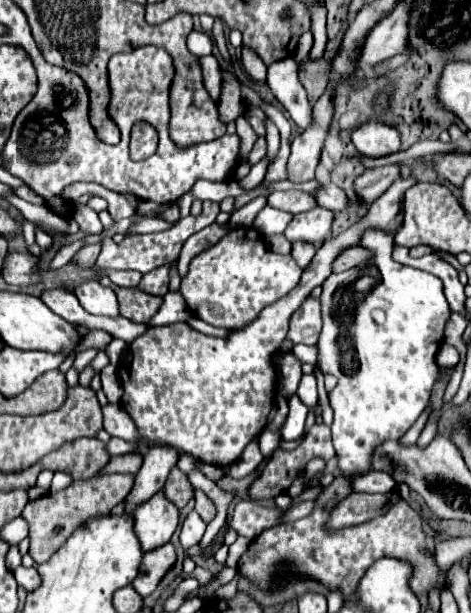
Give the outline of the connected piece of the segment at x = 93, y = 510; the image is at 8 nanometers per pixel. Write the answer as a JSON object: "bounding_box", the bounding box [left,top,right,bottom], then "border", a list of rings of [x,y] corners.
{"bounding_box":[22,473,134,565],"border":[[[112,473],[112,475],[96,475],[86,481],[74,481],[70,487],[58,493],[48,493],[38,501],[30,501],[22,513],[22,517],[30,525],[30,555],[40,565],[50,559],[50,555],[70,537],[70,533],[96,515],[108,515],[124,497],[130,493],[134,483],[132,475]]]}

